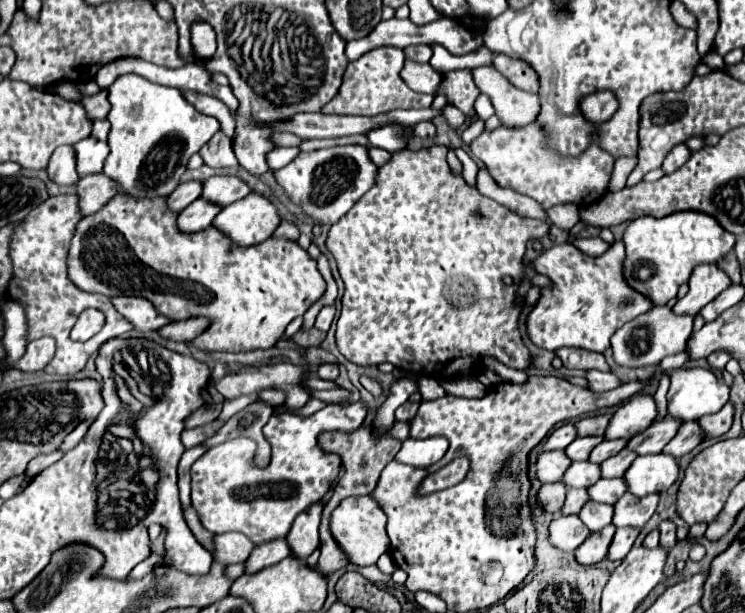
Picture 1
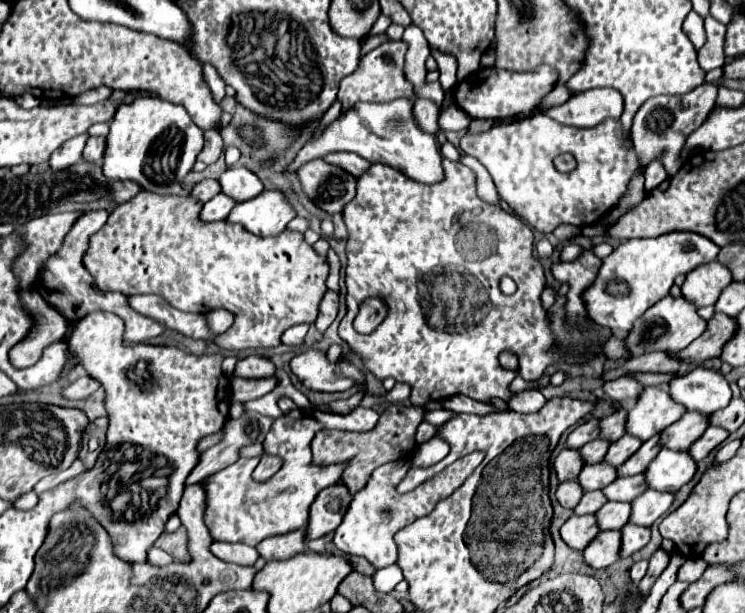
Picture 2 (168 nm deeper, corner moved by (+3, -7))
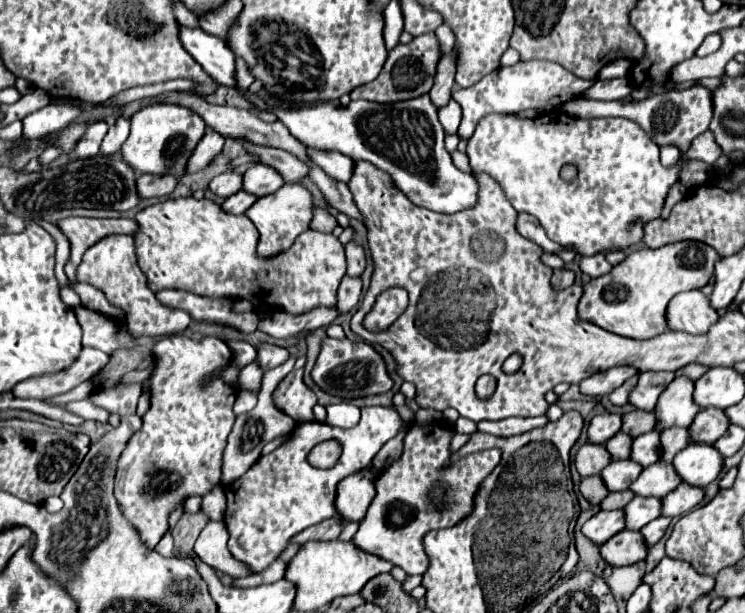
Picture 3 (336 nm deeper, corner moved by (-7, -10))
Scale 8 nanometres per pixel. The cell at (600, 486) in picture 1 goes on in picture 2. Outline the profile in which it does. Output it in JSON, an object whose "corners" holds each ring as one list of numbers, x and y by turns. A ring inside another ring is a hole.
{"corners":[[633,475,633,477,617,477,611,485,603,489,603,493,609,497,609,501,633,501,639,497,647,487,645,475]]}

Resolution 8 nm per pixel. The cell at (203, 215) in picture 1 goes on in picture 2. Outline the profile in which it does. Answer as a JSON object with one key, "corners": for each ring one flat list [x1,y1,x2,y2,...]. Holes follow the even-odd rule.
{"corners":[[219,193,215,195,211,201,207,201,203,205,203,211,201,211,201,219,203,221,221,221,221,219,227,219,229,211,235,207,233,199,227,197,225,193]]}

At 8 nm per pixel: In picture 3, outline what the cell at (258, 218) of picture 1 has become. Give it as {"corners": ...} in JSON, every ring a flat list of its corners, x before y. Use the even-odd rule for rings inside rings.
{"corners":[[283,184,283,188,279,188,277,192,257,198,257,202,245,214,261,234,257,252,261,256,275,256,287,250,295,242,295,238,309,228,309,222,313,218,311,194,301,184]]}

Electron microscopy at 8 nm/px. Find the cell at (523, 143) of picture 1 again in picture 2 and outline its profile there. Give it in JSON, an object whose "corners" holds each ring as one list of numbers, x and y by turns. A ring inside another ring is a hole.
{"corners":[[535,113,525,119,501,121,495,123,489,131,483,133,465,133,461,137,459,149,465,155,475,157,491,175,499,197,531,227,541,233,553,233,559,225,587,227,603,219,617,203,625,197,629,181,639,173,641,163,633,145,627,145,625,131,619,119,605,119,595,127,569,127,553,121,547,115],[561,153,571,153,577,159,577,167,571,173,559,173,553,167,553,159]]}

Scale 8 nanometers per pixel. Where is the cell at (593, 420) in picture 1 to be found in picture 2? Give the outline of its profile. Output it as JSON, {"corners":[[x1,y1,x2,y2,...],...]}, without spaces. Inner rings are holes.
{"corners":[[617,409,615,413,611,413,609,417,601,419,601,437,605,437,607,441,617,441,621,435,625,435,625,421,627,421,627,411,625,409]]}

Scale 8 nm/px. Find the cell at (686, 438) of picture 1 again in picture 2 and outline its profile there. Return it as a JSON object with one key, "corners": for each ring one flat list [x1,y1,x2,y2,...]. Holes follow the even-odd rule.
{"corners":[[709,427,709,429,691,445,689,453,693,455,693,459,701,461,701,459,705,459,715,447,719,447,727,437,729,437,729,431,727,431,727,429]]}

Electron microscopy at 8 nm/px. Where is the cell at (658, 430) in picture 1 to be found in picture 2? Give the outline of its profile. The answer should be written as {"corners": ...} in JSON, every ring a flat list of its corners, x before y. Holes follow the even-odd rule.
{"corners":[[687,411,677,423,669,425,661,433,661,445,667,449,677,449,677,451,687,451,709,427,709,415,697,413,697,411]]}

